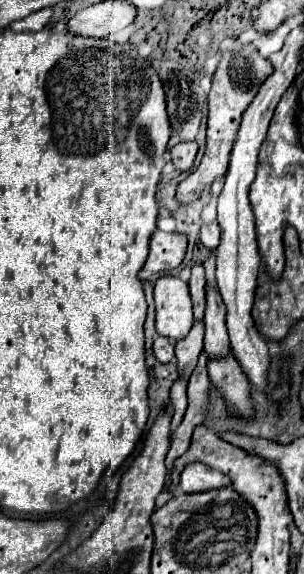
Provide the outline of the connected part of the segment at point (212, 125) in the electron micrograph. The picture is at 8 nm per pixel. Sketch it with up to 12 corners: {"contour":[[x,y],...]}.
{"contour":[[237,44],[209,92],[207,148],[177,188],[181,206],[225,176],[237,126],[269,60]]}

